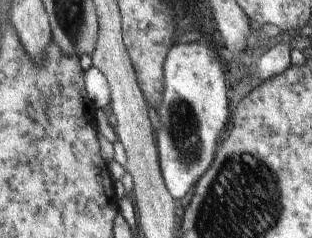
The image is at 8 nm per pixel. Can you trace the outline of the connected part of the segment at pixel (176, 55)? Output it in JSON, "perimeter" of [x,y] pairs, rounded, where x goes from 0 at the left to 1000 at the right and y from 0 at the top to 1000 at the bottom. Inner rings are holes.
{"perimeter":[[[558,181],[526,248],[526,382],[500,450],[513,534],[500,567],[500,643],[519,769],[551,836],[583,836],[628,752],[673,702],[712,592],[712,542],[731,500],[731,315],[692,206],[635,181]]]}

